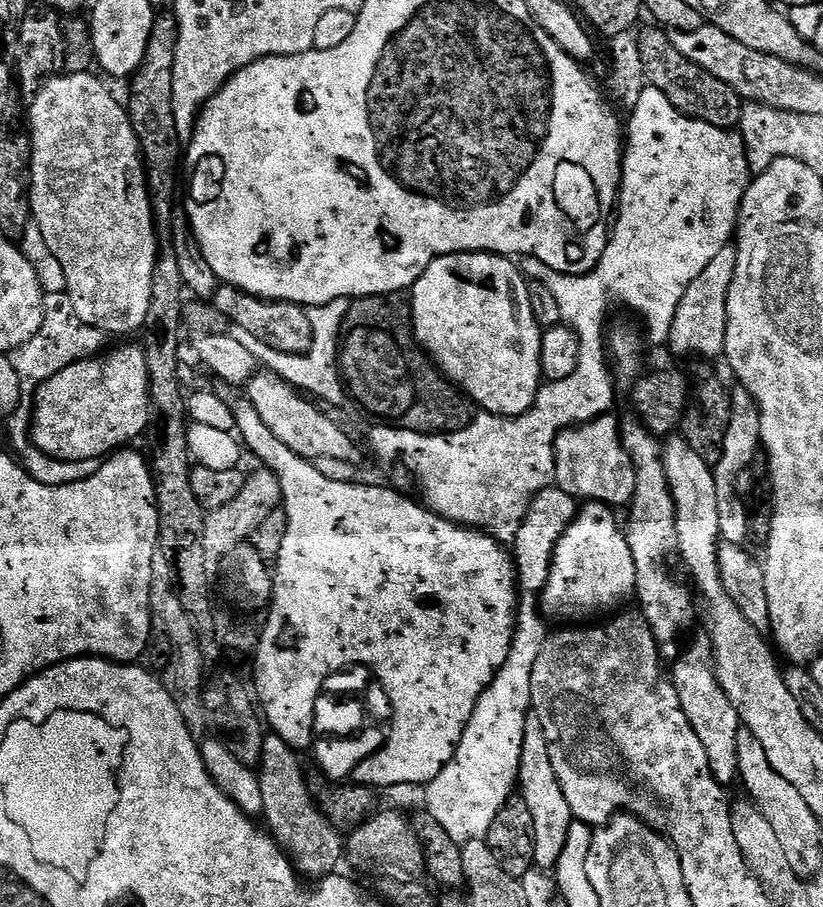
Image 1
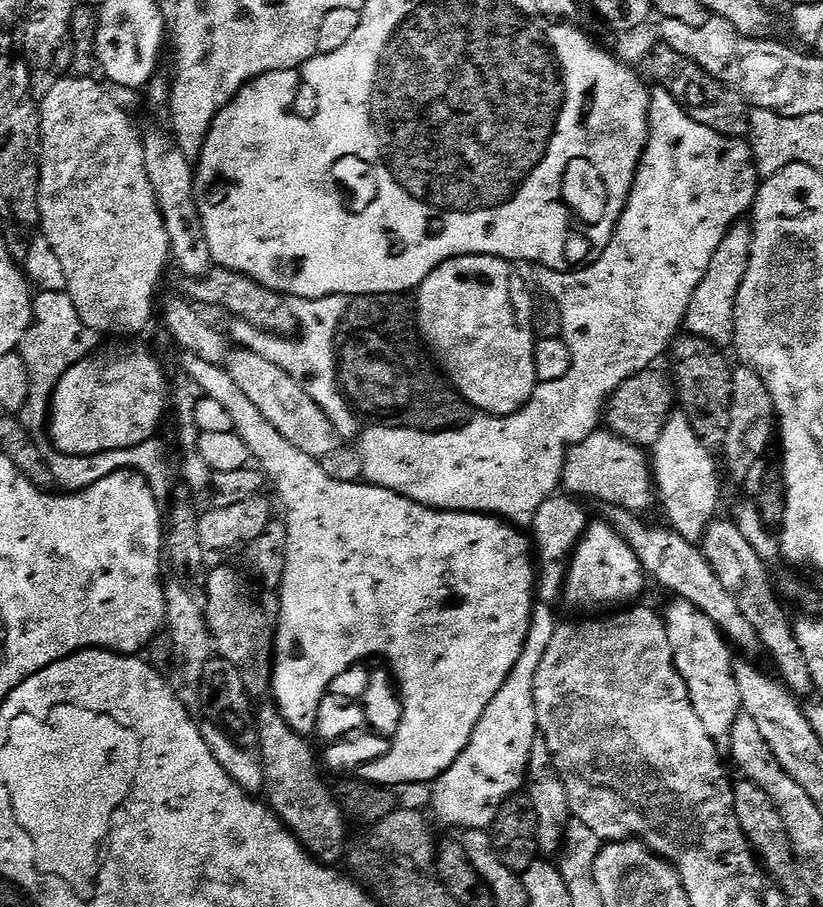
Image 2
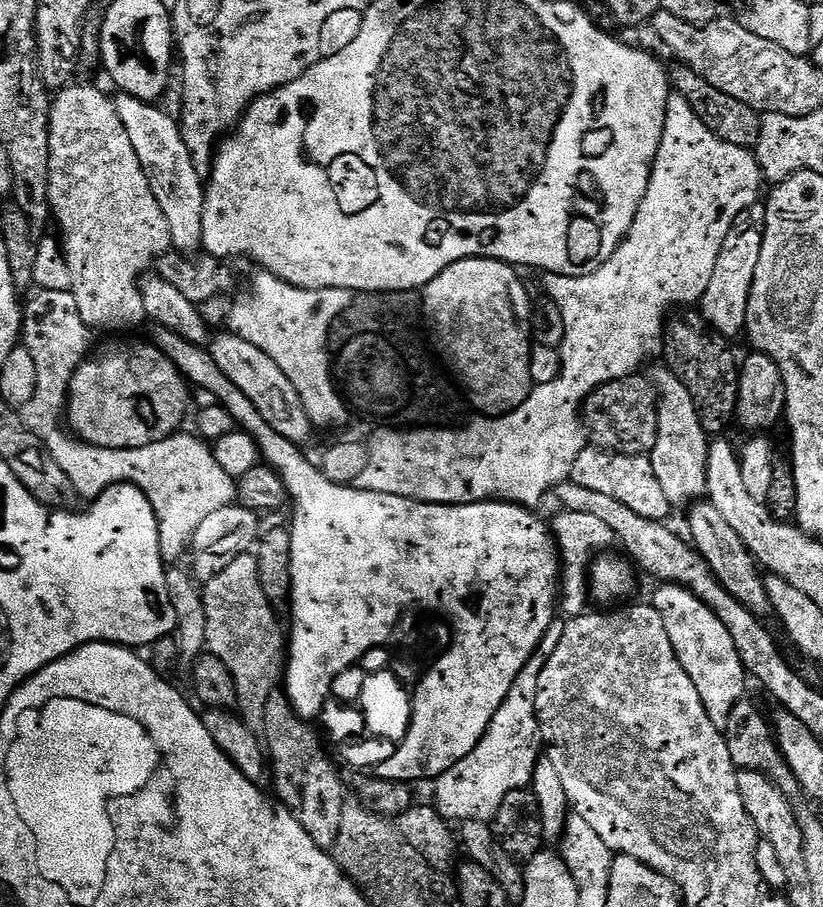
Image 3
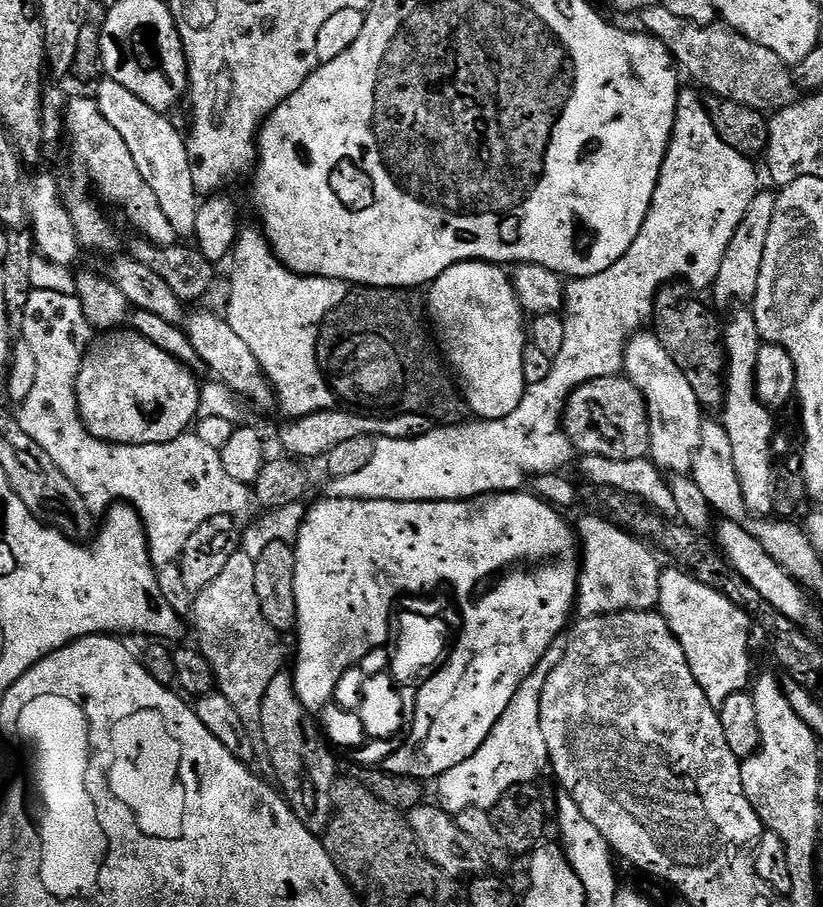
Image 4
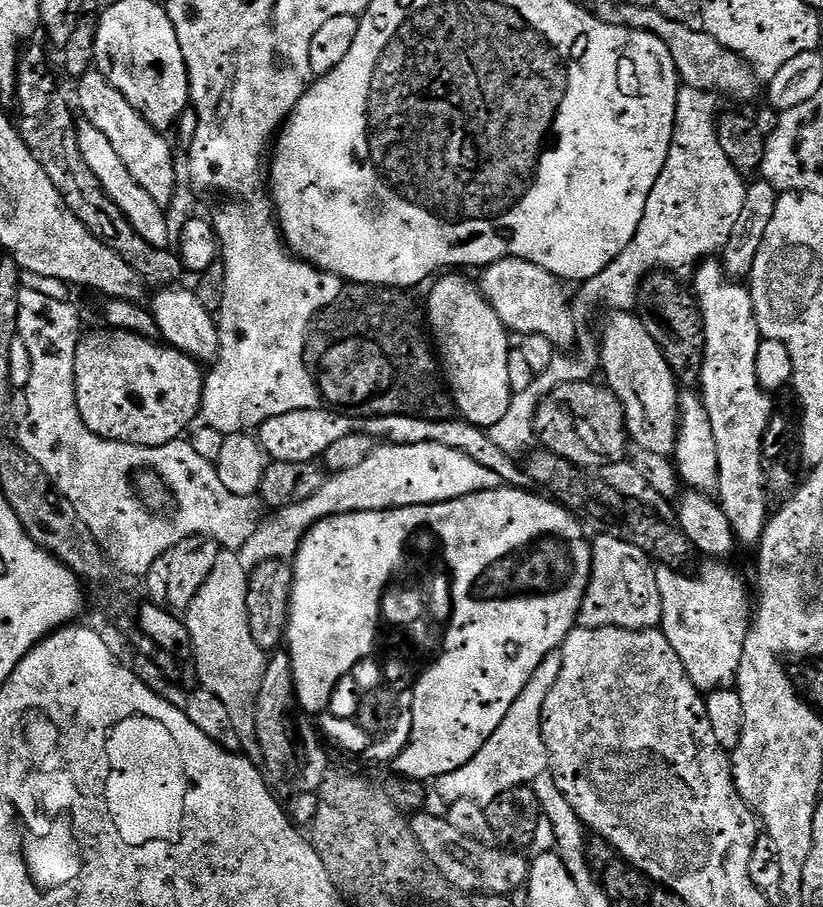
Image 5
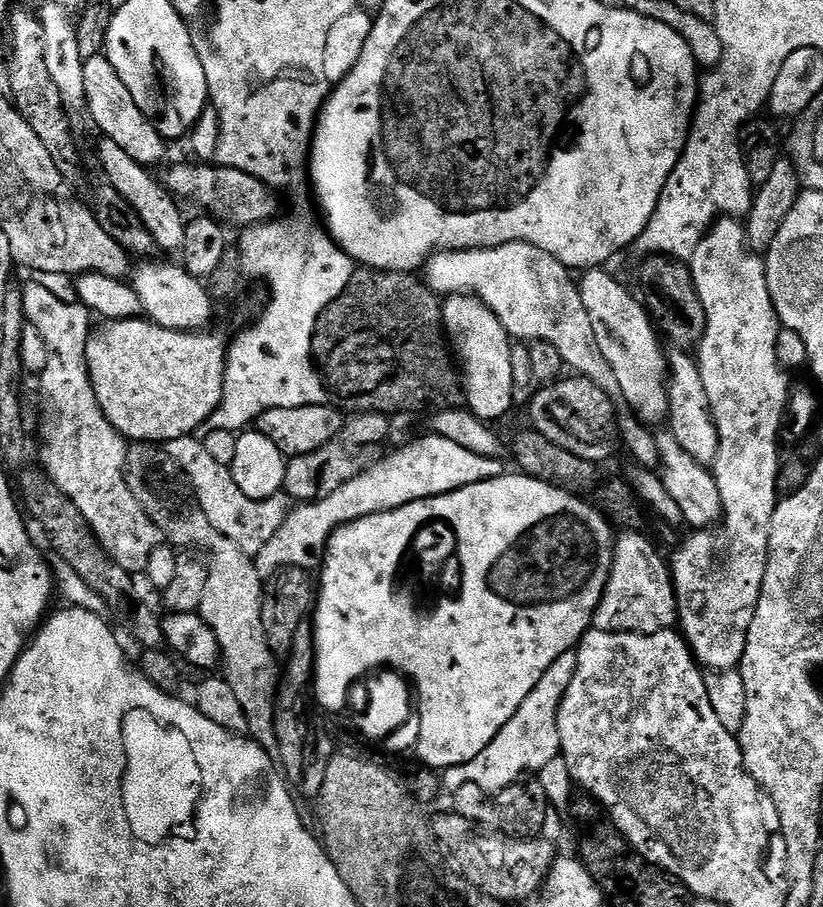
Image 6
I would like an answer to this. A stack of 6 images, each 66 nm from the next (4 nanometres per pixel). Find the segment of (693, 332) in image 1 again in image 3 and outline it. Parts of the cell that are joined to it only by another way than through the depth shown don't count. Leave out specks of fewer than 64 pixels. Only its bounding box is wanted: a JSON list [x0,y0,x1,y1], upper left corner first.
[698,206,764,337]

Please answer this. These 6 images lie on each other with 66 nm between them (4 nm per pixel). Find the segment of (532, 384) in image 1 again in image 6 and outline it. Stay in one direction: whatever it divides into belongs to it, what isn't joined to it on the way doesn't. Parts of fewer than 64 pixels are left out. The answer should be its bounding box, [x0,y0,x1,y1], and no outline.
[447,294,517,422]

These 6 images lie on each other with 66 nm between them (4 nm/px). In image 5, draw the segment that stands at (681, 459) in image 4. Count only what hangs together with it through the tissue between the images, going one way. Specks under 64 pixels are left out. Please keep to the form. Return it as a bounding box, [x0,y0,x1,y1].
[604,310,682,457]

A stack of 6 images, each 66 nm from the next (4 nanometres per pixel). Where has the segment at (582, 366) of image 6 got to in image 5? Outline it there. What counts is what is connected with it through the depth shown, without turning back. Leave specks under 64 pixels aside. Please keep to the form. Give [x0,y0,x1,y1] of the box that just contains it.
[483,256,576,349]

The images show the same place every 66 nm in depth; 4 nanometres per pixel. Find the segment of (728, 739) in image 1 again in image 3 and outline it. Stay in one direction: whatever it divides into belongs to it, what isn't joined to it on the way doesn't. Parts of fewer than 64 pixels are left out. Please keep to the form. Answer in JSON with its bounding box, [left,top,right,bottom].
[650,583,746,726]

